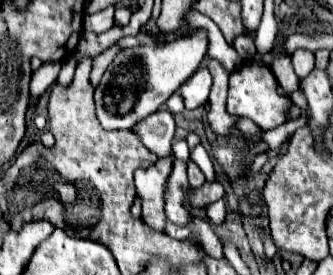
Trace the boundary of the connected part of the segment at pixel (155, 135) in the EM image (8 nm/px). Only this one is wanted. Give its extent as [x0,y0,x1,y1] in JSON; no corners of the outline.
[133,110,175,158]

